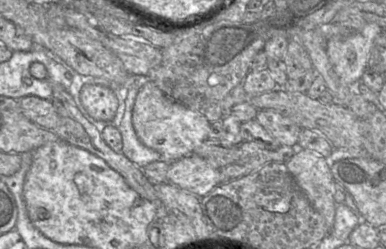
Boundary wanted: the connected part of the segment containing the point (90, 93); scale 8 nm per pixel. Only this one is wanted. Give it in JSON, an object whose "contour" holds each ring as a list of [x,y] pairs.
{"contour":[[[85,84],[80,90],[80,101],[93,118],[105,122],[113,120],[119,106],[115,91],[98,84]]]}

